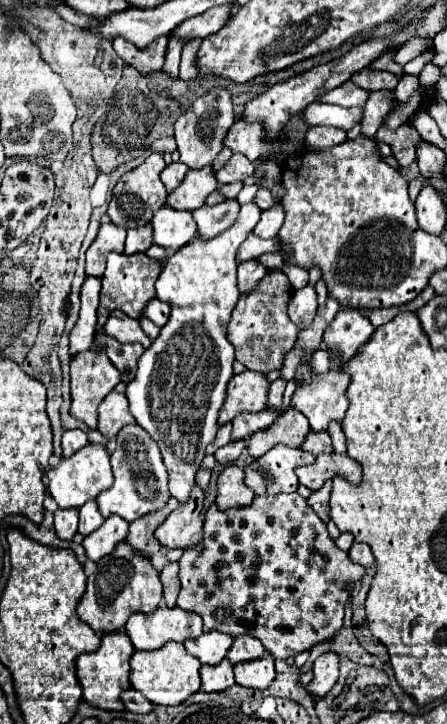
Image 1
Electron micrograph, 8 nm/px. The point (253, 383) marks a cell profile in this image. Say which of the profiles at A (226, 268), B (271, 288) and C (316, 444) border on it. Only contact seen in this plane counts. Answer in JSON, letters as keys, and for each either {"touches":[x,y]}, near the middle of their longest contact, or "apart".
{"A":{"touches":[223,400]},"B":{"touches":[255,371]},"C":"apart"}

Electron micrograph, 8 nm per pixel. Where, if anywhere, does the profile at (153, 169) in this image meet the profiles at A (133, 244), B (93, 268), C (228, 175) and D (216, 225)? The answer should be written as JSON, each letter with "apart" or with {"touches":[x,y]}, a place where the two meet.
{"A":{"touches":[138,226]},"B":{"touches":[119,224]},"C":"apart","D":"apart"}

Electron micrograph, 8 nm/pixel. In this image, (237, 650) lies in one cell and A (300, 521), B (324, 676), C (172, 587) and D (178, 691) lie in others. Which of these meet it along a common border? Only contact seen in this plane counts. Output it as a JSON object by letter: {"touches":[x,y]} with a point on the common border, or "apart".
{"A":{"touches":[256,638]},"B":"apart","C":"apart","D":"apart"}

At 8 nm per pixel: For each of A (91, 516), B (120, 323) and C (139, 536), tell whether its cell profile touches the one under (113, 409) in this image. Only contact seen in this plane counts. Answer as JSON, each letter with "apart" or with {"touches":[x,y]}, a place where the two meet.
{"A":"apart","B":"apart","C":"apart"}

